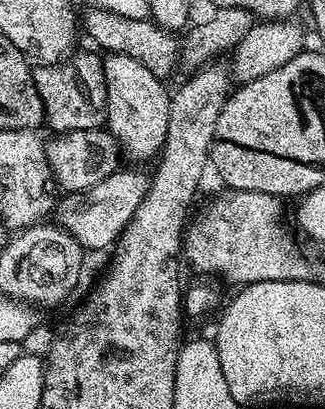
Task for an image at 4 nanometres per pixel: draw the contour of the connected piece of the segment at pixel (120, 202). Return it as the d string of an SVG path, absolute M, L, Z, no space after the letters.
M119 169L104 177L104 181L92 185L92 189L63 194L56 203L57 226L76 237L78 244L87 252L113 248L124 233L128 221L132 221L136 209L140 209L140 201L144 201L150 188L150 178L147 172Z

